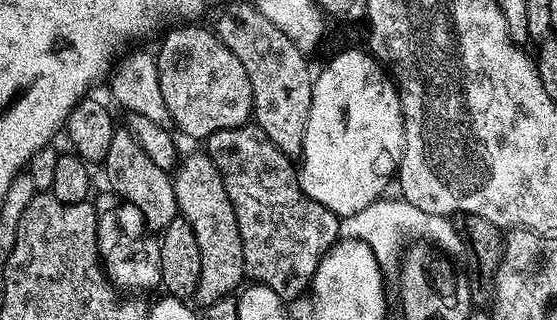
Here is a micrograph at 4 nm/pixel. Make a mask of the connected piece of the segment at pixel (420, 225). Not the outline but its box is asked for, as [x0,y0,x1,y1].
[340,198,465,274]

